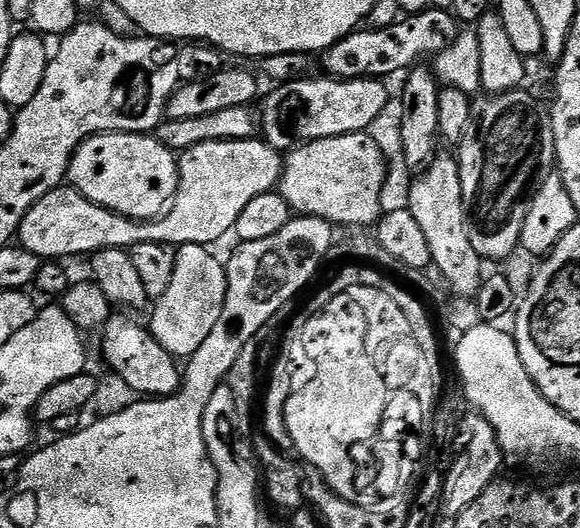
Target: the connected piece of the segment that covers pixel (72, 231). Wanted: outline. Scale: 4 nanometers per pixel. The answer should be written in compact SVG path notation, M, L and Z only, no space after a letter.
M265 139L253 140L221 140L220 142L204 142L200 146L192 146L185 154L177 157L178 162L178 192L172 203L161 216L152 220L132 220L121 216L118 212L108 210L99 204L93 204L84 198L75 188L59 186L53 188L28 214L24 214L22 224L18 227L17 239L21 247L27 248L32 254L42 257L46 262L62 262L65 256L89 257L100 250L113 248L129 249L140 246L144 242L170 244L176 250L183 244L205 244L214 246L217 240L222 240L233 233L236 218L240 218L244 206L252 202L252 198L260 198L260 194L275 191L282 178L283 157L279 149L267 144Z

